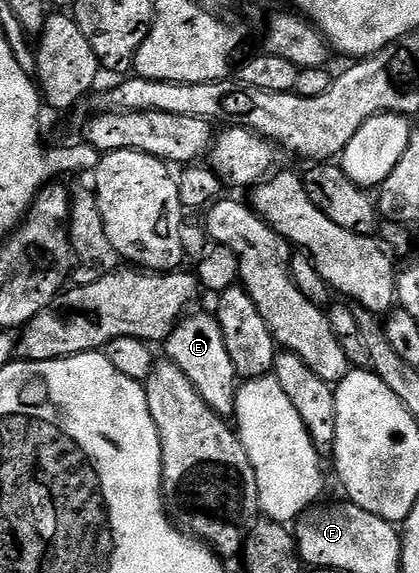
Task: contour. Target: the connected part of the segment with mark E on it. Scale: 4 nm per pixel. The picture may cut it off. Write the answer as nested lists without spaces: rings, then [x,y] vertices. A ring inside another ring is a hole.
[[[193,314],[181,319],[171,336],[163,343],[164,357],[174,362],[191,380],[191,384],[199,392],[199,396],[209,405],[209,409],[218,416],[233,414],[233,405],[237,399],[238,376],[235,364],[231,364],[231,355],[227,352],[227,344],[223,344],[223,332],[219,328],[216,317],[209,314]]]

